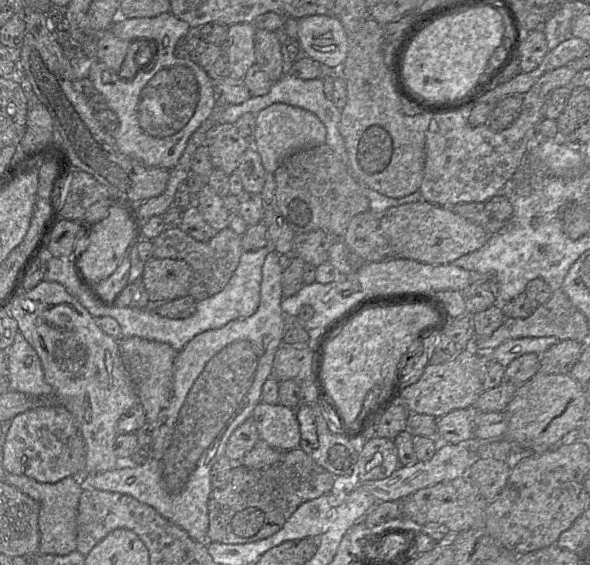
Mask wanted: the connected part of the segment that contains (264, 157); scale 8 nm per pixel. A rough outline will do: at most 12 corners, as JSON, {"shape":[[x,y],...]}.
{"shape":[[273,103],[251,145],[273,174],[292,153],[326,144],[312,112]]}

